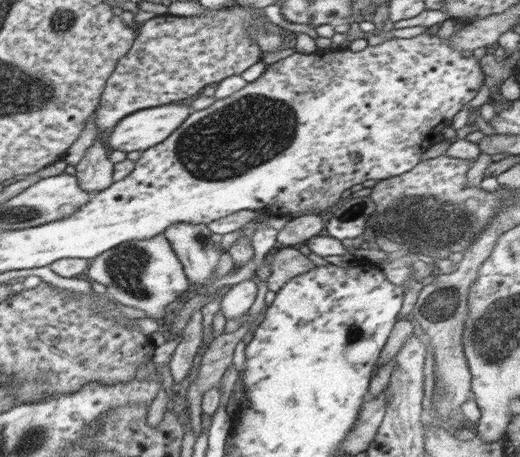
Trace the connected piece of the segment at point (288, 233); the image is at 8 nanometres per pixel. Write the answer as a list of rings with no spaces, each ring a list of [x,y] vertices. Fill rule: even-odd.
[[[305,214],[291,218],[287,224],[278,231],[276,240],[280,247],[299,247],[308,239],[319,235],[326,224],[326,216],[323,214]]]

